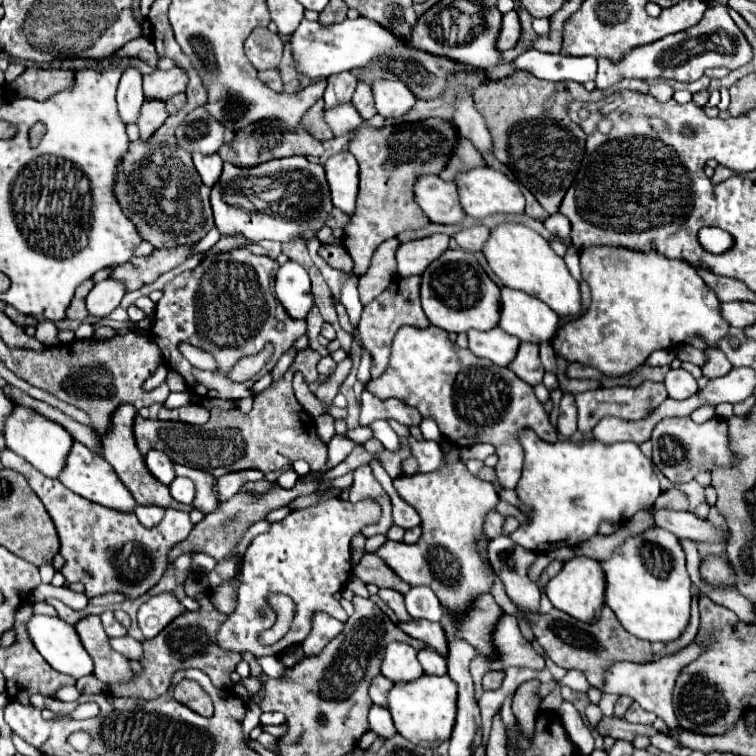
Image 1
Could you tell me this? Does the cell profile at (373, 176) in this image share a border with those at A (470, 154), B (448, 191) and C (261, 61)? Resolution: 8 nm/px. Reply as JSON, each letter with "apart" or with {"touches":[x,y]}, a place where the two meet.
{"A":{"touches":[452,155]},"B":{"touches":[414,194]},"C":"apart"}

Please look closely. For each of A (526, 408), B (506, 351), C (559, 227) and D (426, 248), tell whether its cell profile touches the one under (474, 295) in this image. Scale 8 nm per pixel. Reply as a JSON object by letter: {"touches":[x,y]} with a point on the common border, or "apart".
{"A":{"touches":[440,328]},"B":{"touches":[481,330]},"C":"apart","D":{"touches":[434,260]}}

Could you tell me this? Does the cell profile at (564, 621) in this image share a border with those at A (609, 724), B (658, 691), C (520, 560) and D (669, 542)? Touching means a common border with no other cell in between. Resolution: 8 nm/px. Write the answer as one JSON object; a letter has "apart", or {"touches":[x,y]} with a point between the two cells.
{"A":"apart","B":{"touches":[618,662]},"C":{"touches":[530,611]},"D":{"touches":[623,627]}}

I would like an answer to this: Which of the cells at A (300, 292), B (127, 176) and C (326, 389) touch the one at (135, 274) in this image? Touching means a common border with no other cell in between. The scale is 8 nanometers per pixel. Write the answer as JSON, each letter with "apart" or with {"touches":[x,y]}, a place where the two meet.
{"A":"apart","B":{"touches":[175,246]},"C":"apart"}

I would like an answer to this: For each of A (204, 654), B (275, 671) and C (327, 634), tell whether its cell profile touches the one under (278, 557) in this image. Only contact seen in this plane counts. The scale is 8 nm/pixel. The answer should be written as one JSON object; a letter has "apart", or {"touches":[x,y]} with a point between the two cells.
{"A":{"touches":[228,649]},"B":{"touches":[269,655]},"C":{"touches":[313,617]}}

